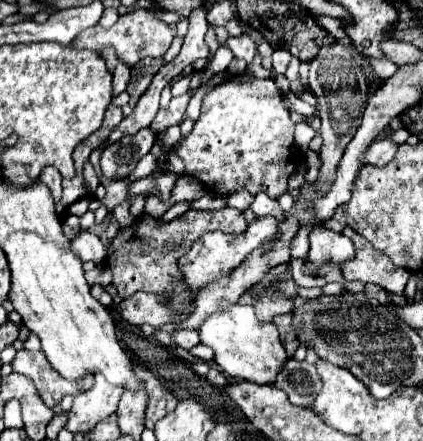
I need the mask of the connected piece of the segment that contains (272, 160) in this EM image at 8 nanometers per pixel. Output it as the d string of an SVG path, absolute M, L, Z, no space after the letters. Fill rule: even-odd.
M249 74L231 76L227 82L211 88L205 96L205 106L195 122L195 128L183 136L171 152L185 162L185 176L193 176L205 184L207 190L217 188L217 196L225 196L235 190L249 190L253 196L257 192L267 192L271 198L281 196L287 190L289 176L300 166L302 155L294 147L295 126L289 118L289 110L283 104L283 94L271 78L261 80Z

